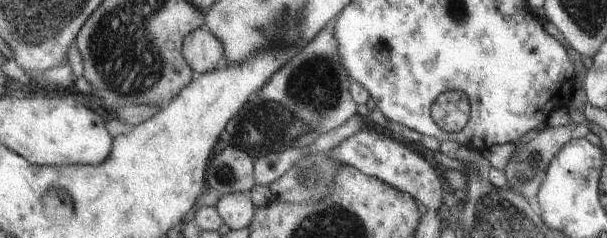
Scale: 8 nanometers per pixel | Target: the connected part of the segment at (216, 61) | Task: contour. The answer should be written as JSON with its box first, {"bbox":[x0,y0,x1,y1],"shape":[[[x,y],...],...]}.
{"bbox":[183,27,224,75],"shape":[[[205,27],[188,33],[183,52],[195,75],[213,71],[224,65],[224,43]]]}

